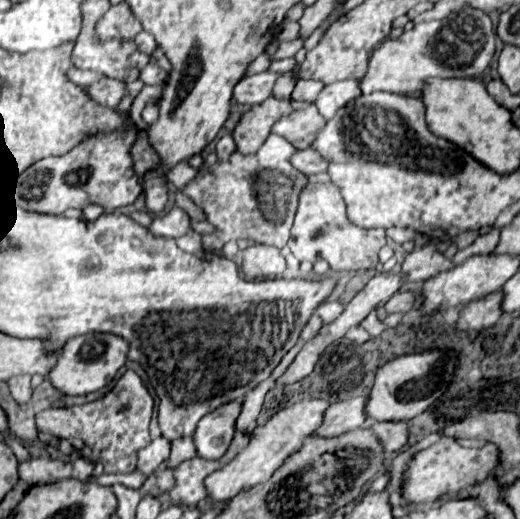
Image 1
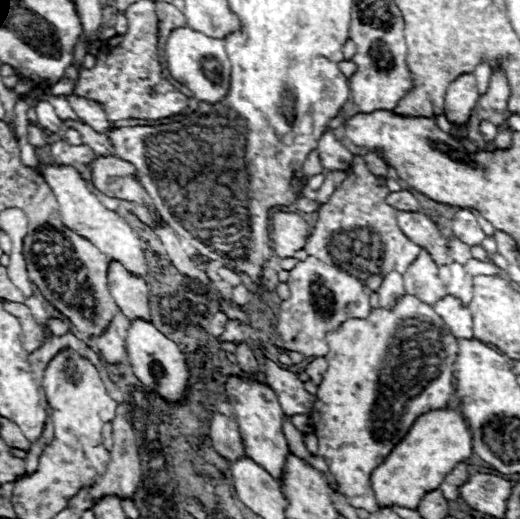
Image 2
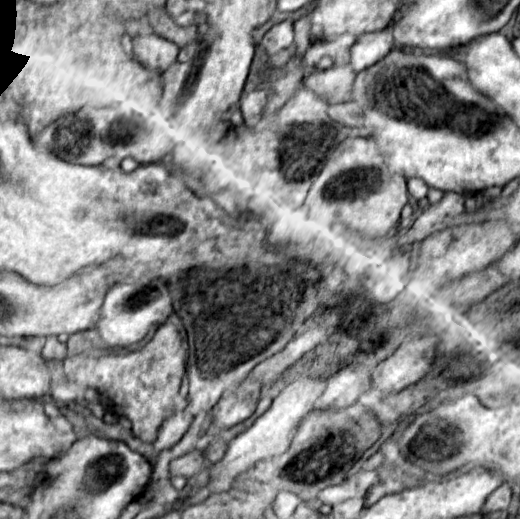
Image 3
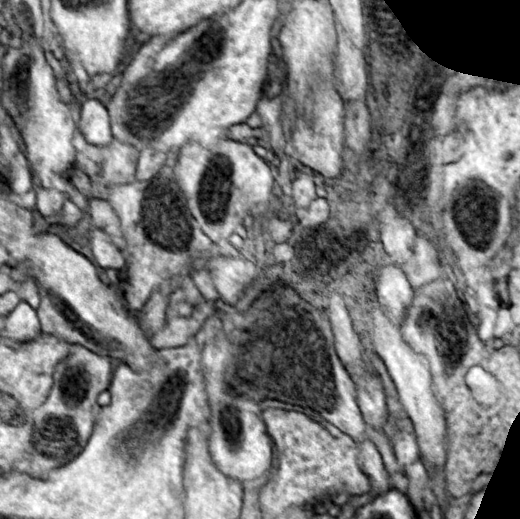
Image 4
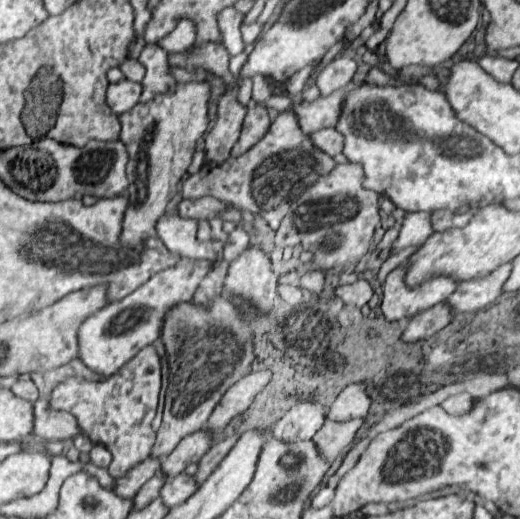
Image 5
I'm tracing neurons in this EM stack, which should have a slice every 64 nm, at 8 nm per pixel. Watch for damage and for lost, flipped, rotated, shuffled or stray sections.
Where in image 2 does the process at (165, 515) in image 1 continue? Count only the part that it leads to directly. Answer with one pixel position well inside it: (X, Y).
(36, 138)

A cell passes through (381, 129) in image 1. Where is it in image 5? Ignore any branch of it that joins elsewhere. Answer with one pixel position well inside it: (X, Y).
(415, 151)

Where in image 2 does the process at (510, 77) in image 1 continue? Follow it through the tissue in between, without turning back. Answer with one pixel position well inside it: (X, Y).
(488, 494)

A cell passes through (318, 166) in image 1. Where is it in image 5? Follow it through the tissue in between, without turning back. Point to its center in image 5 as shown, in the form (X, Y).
(329, 140)

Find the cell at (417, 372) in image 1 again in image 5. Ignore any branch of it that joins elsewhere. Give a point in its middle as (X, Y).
(354, 403)

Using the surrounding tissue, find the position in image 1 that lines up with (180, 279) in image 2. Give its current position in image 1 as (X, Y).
(312, 372)

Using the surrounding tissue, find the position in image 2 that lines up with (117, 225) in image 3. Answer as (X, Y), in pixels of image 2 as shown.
(290, 57)

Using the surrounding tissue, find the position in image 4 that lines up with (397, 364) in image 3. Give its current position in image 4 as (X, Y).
(389, 223)

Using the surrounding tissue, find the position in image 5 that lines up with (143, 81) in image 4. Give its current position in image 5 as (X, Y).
(391, 101)

